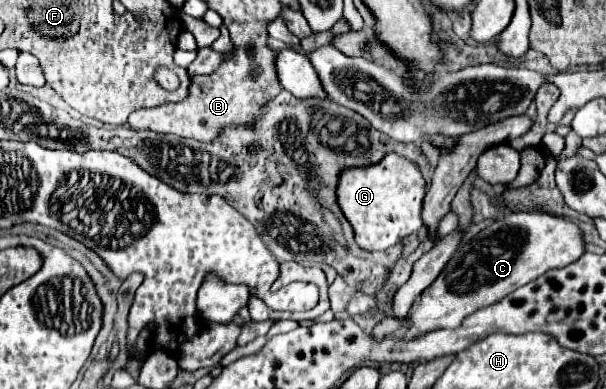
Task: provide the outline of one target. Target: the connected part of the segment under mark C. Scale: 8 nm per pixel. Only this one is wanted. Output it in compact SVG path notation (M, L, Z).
M505 213L471 241L459 247L441 275L427 287L409 311L409 325L421 333L435 329L455 329L471 313L489 307L515 289L535 281L551 269L565 267L585 253L583 231L569 219L533 213Z

